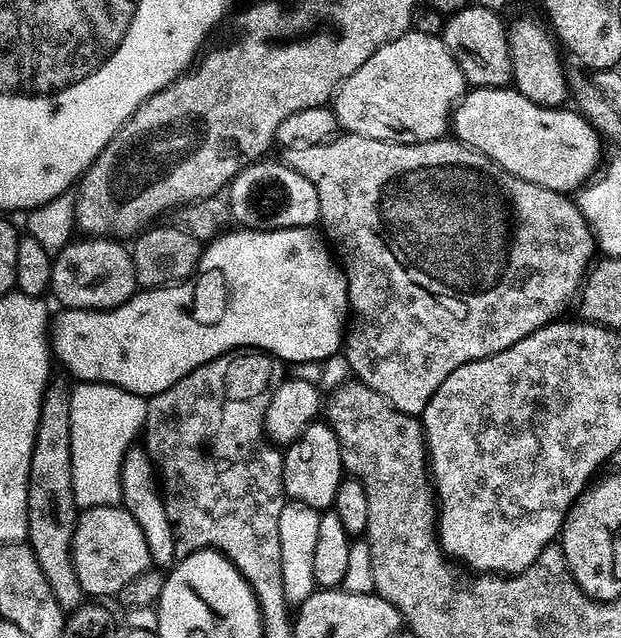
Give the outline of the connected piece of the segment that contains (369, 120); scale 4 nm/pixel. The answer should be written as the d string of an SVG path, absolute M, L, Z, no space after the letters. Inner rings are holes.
M411 31L402 39L390 43L387 49L377 51L373 58L362 63L362 67L358 67L358 71L354 71L354 75L350 75L350 79L346 79L336 90L336 124L345 134L365 137L371 141L387 141L398 145L439 141L449 136L454 106L465 93L464 73L446 47L443 36L435 37Z

